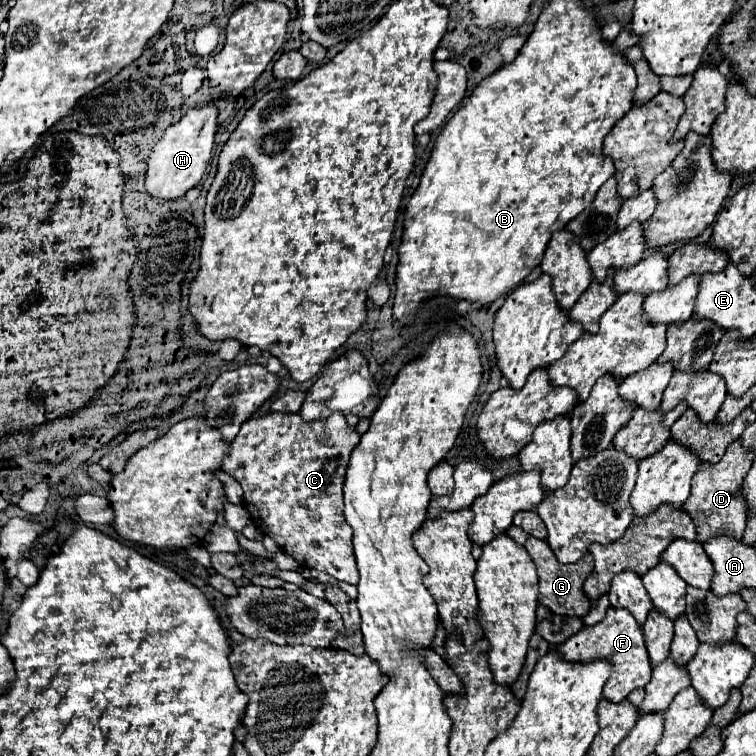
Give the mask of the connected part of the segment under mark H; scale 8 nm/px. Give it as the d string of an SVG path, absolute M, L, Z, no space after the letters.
M214 105L190 107L184 113L184 117L178 123L170 125L164 131L162 139L154 145L148 159L148 171L144 181L146 191L150 195L158 195L164 199L176 199L182 197L188 189L196 187L210 163L216 131L218 131L218 109Z

